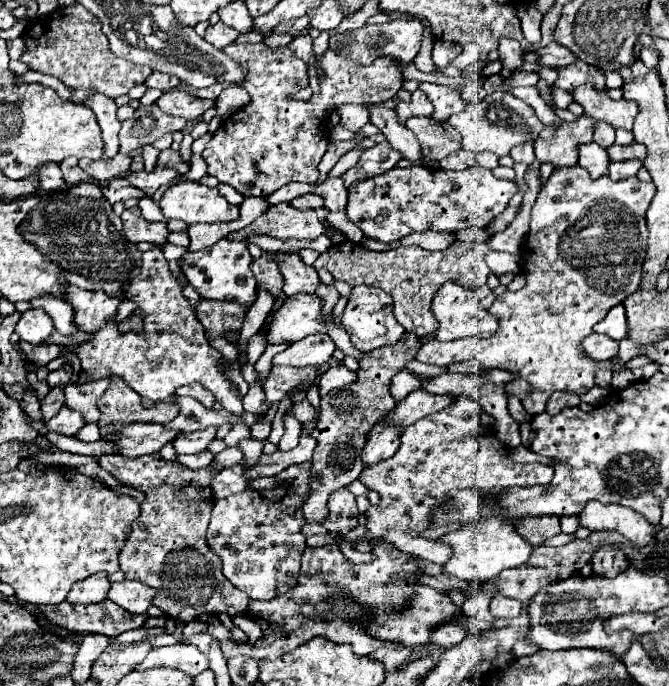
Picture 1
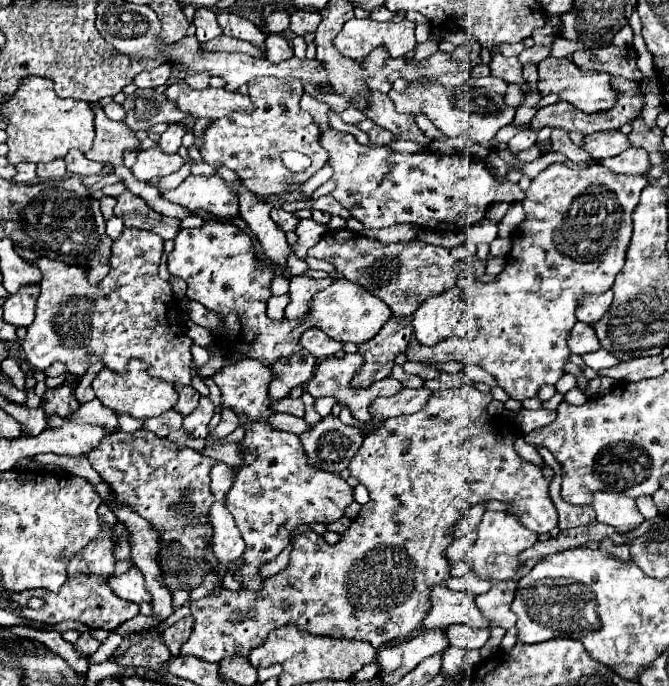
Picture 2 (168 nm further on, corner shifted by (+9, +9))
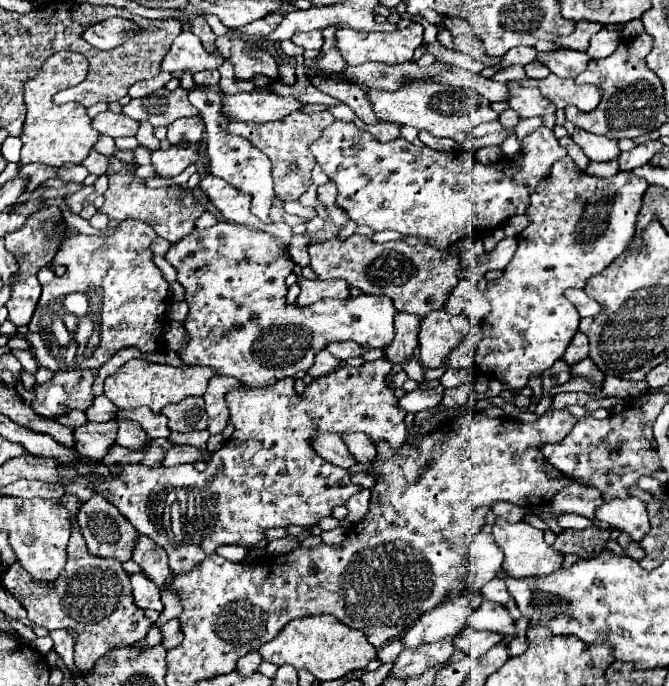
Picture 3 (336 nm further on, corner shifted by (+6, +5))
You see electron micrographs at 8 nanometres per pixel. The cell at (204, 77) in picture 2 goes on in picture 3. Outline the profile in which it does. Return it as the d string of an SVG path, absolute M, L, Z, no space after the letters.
M211 69L199 71L193 75L193 81L197 85L215 85L215 83L219 83L219 71L211 71Z

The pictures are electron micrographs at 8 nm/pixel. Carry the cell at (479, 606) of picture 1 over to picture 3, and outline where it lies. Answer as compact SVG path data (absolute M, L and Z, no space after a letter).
M477 533L467 547L467 569L473 573L473 589L481 589L489 583L503 563L501 549L493 543L491 533Z

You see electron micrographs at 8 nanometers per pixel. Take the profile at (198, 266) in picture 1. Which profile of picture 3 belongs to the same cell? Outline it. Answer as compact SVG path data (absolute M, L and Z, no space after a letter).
M219 221L209 229L195 229L193 235L173 243L165 259L177 269L179 283L185 289L185 303L189 305L187 319L183 323L187 331L185 347L179 349L179 357L185 365L213 367L219 375L231 375L249 387L271 387L273 383L295 377L299 371L307 373L319 351L331 341L355 341L365 347L385 349L395 335L393 317L395 307L389 297L347 297L347 299L323 299L309 307L287 305L285 295L287 276L293 271L293 259L287 245L271 233Z

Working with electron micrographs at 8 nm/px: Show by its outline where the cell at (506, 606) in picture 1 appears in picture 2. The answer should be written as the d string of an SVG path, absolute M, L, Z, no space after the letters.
M506 581L506 583L494 585L488 593L478 595L476 599L478 609L490 621L490 627L502 627L502 629L514 627L516 615L510 611L514 593L516 593L516 583Z

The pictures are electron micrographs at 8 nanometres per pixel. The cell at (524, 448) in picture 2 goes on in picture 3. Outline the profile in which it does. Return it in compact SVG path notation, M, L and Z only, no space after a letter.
M579 483L567 485L567 489L559 491L551 501L551 509L555 515L561 513L577 513L587 519L595 517L595 509L603 503L603 495L595 487L581 487Z

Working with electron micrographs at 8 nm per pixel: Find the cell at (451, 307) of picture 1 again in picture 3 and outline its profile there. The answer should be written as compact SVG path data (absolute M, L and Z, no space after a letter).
M443 309L423 317L419 329L419 361L427 369L437 369L447 363L449 353L465 339L471 321L465 315L449 315Z

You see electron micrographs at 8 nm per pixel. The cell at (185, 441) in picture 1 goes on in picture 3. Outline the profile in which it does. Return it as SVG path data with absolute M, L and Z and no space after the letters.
M217 375L209 381L207 393L203 399L205 399L205 411L209 415L209 433L211 435L217 435L225 429L225 425L229 421L229 407L225 403L225 395L237 387L241 387L241 383L233 377Z

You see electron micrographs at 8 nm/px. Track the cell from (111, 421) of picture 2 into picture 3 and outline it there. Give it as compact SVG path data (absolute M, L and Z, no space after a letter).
M119 421L117 443L121 447L139 451L139 447L145 447L145 443L149 443L149 435L135 421Z

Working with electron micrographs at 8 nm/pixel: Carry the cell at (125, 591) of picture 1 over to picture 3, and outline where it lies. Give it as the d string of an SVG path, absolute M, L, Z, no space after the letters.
M135 573L131 575L131 585L133 585L133 599L135 605L141 609L153 609L153 611L163 611L163 603L161 603L161 589L147 579L147 575L143 573Z

